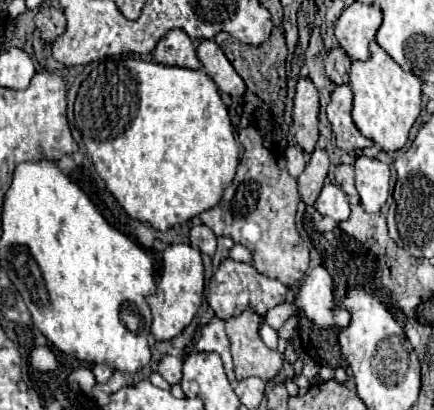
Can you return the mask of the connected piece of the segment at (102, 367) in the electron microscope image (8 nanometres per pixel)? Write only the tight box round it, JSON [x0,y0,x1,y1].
[92,364,114,382]

